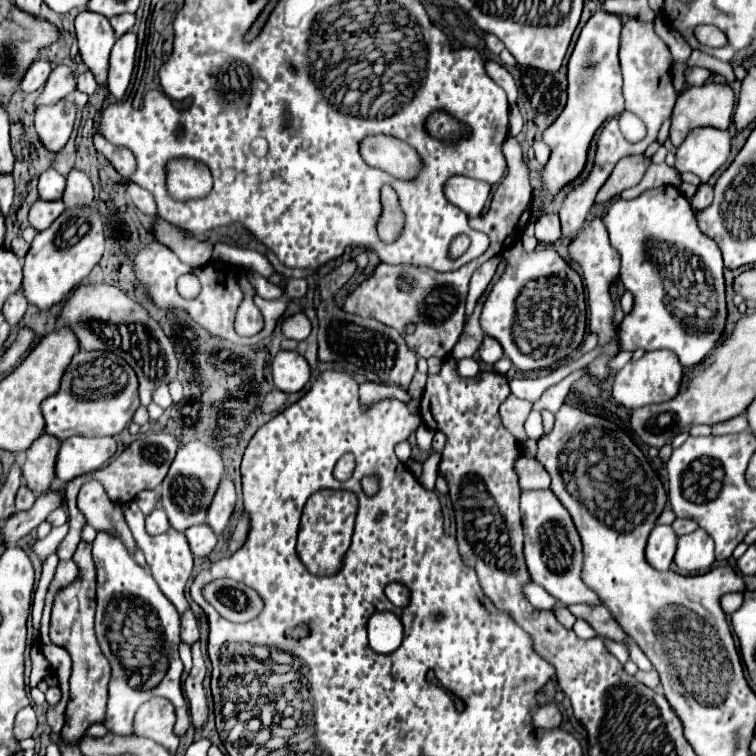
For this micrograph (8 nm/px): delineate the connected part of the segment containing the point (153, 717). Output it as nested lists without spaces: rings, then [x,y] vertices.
[[[154,697],[146,701],[134,718],[134,731],[142,737],[154,739],[160,745],[168,747],[170,753],[176,753],[178,737],[172,733],[174,727],[174,707],[168,699]]]

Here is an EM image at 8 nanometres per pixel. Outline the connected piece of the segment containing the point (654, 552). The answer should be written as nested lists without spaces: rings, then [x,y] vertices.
[[[656,525],[646,545],[648,563],[658,571],[666,571],[674,559],[676,543],[678,543],[678,535],[670,525]]]

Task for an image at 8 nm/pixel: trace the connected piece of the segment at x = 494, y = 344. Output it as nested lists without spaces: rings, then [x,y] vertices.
[[[484,337],[478,353],[480,353],[480,359],[482,359],[484,363],[488,363],[488,365],[492,365],[492,363],[496,363],[500,357],[504,357],[504,349],[500,349],[500,343],[498,343],[494,337]]]

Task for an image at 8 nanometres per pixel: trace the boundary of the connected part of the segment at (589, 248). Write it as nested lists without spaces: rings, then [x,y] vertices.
[[[594,219],[588,227],[584,227],[572,241],[570,241],[570,257],[576,265],[580,265],[582,275],[584,275],[584,283],[588,289],[588,327],[590,331],[600,335],[600,343],[606,343],[614,337],[614,327],[612,327],[612,313],[614,313],[614,305],[612,299],[608,295],[608,285],[612,281],[612,277],[618,275],[620,271],[620,257],[618,253],[612,249],[610,241],[608,241],[608,233],[606,227],[602,225],[602,219]]]

